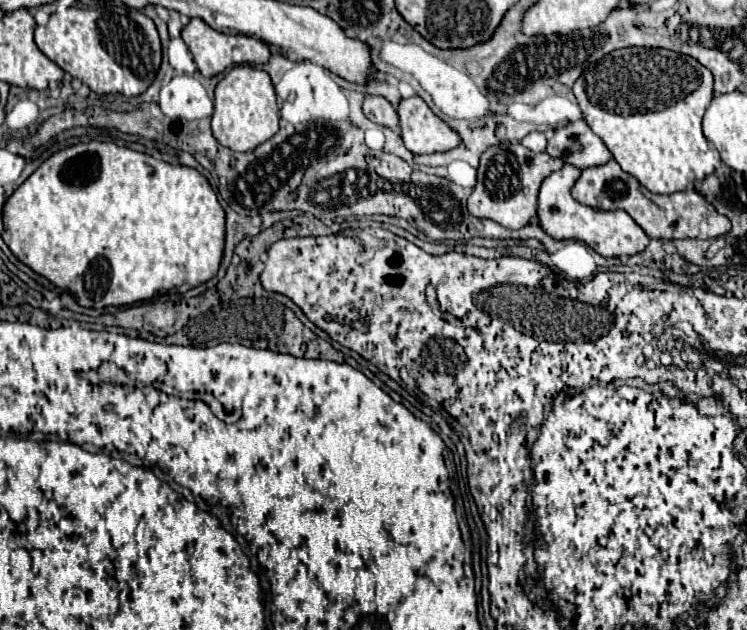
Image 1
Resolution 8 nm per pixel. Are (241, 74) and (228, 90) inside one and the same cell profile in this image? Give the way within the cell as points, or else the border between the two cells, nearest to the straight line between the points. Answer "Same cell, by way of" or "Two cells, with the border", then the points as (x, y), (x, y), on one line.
Same cell, by way of (234, 94)

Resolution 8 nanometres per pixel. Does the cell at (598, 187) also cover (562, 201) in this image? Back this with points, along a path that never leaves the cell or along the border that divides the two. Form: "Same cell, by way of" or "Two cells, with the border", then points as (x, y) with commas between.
Two cells, with the border (582, 170), (580, 178), (575, 182), (571, 190), (572, 197), (576, 201), (594, 209), (603, 209), (604, 211), (624, 210), (628, 214)

